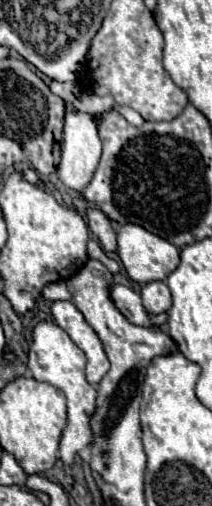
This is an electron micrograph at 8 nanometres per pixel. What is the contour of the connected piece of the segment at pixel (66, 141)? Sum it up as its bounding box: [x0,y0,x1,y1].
[57,113,101,191]

